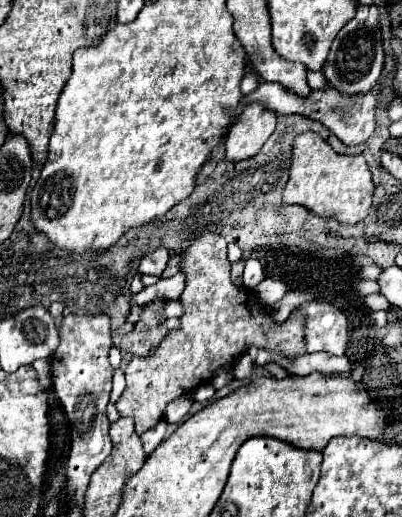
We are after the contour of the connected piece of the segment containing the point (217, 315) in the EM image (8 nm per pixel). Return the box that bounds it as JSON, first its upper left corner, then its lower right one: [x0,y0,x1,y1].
[116,233,308,435]

